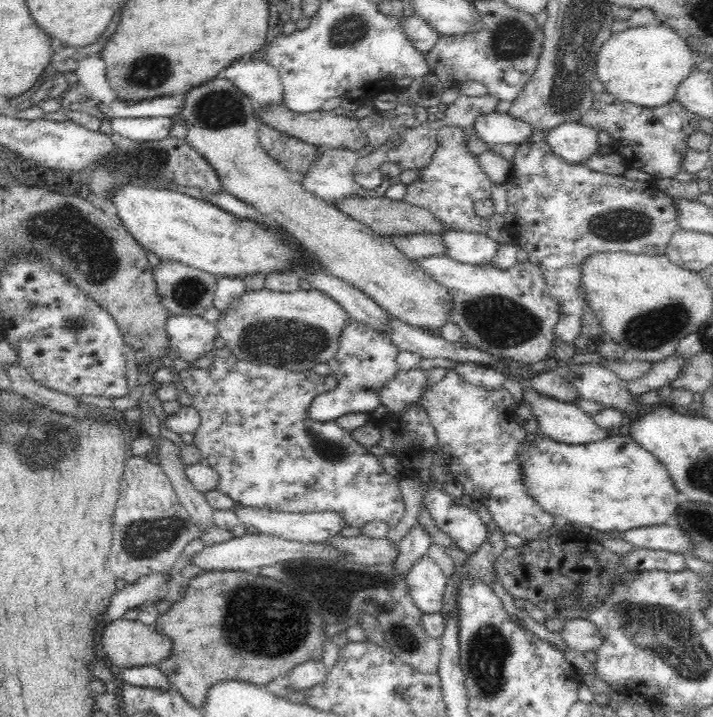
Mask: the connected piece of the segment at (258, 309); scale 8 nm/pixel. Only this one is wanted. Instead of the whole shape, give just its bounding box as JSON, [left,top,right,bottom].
[214,289,348,371]

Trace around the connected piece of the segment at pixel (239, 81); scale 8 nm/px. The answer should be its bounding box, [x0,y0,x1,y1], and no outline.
[222,59,284,108]

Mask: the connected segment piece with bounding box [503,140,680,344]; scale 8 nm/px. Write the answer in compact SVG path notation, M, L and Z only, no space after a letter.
M540 140L540 142L530 144L530 146L522 146L521 148L518 148L516 155L514 155L514 159L511 162L513 163L513 175L509 179L507 190L508 211L503 216L506 220L506 222L504 222L504 230L510 236L515 237L516 245L522 247L528 253L529 260L535 263L543 273L546 282L545 294L548 295L550 299L556 300L556 303L558 303L558 311L560 311L560 316L558 316L558 320L556 320L555 335L562 340L562 342L572 344L574 338L576 338L581 332L581 320L586 306L582 291L579 290L581 287L582 266L580 264L582 260L584 260L586 256L590 256L590 254L596 252L626 251L631 252L632 254L644 253L650 256L664 255L666 252L666 246L668 246L668 242L670 242L670 236L672 236L676 230L680 229L678 228L678 221L676 221L677 212L675 211L677 209L675 208L675 200L673 200L673 197L666 191L658 190L655 187L653 179L646 182L626 180L622 175L610 175L602 172L595 172L584 163L569 164L562 160L562 158L557 158L557 156L550 151L550 146L546 144L545 140Z

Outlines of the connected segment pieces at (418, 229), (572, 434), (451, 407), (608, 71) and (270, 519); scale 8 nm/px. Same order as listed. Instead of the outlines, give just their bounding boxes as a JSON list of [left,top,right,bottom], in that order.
[[334,196,447,237],[523,387,610,444],[419,368,554,541],[594,24,694,108],[233,503,345,543]]

